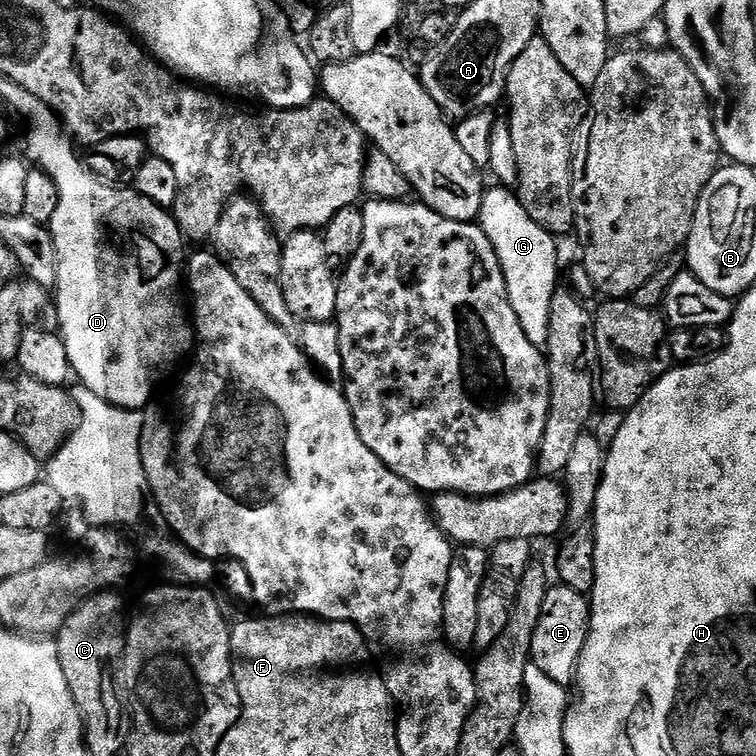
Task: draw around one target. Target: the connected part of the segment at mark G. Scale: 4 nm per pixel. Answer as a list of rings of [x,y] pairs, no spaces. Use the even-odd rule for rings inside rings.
[[[489,187],[484,193],[478,223],[486,238],[490,238],[494,254],[498,254],[498,262],[506,278],[510,306],[514,306],[514,314],[518,314],[518,322],[522,322],[526,338],[530,338],[536,348],[544,350],[547,349],[550,338],[550,302],[558,287],[558,240],[551,232],[542,230],[542,226],[538,226],[538,222],[534,222],[530,214],[526,214],[526,206],[522,206],[519,195],[511,187],[493,187]]]

